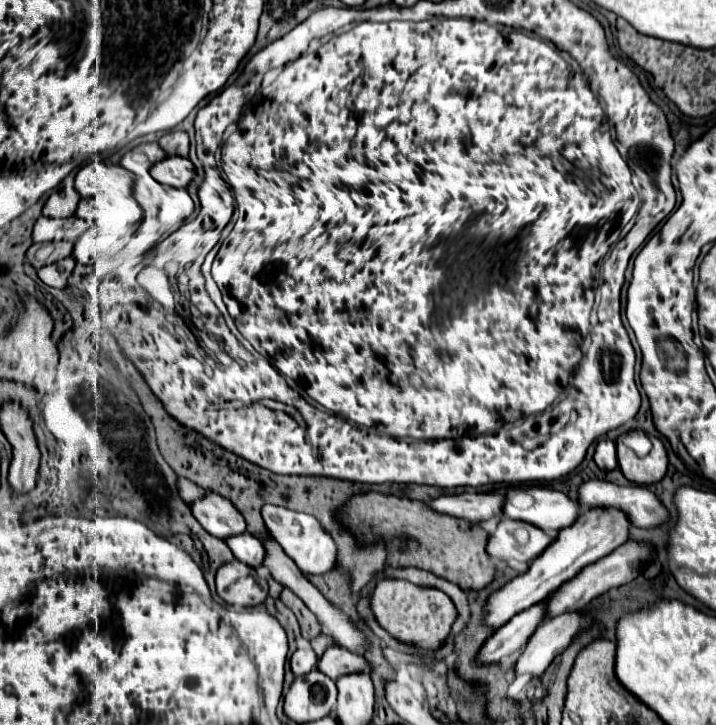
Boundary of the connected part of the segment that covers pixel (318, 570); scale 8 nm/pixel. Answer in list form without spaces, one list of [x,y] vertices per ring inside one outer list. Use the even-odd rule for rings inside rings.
[[[265,504],[263,506],[263,520],[273,536],[273,540],[283,548],[283,552],[299,566],[303,574],[323,574],[335,566],[337,560],[337,544],[333,536],[317,522],[317,518],[311,518],[305,512],[295,512],[283,506]]]

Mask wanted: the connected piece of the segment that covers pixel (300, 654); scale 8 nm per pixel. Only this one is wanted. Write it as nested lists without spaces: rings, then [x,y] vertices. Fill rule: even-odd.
[[[309,646],[297,648],[295,654],[291,656],[291,670],[295,676],[303,676],[303,674],[311,672],[315,668],[315,664],[317,664],[317,654]]]

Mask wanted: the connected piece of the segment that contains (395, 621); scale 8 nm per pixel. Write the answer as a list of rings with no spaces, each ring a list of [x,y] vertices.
[[[381,578],[373,590],[373,612],[377,622],[395,638],[403,642],[417,644],[421,648],[439,648],[445,636],[451,630],[451,624],[457,618],[457,610],[451,602],[451,598],[429,586],[413,586],[413,582],[405,580],[389,580]]]

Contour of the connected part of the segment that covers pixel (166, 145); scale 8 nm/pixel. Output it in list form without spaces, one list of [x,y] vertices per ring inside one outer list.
[[[173,130],[159,138],[159,146],[165,150],[167,156],[187,156],[189,154],[189,136],[183,130]]]

